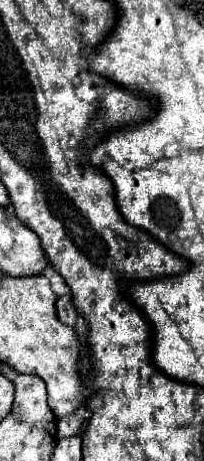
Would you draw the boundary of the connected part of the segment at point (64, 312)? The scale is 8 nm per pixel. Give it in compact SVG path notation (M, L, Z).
M62 296L62 298L58 298L58 302L56 302L56 310L58 310L58 318L60 318L60 322L64 322L64 324L68 324L68 326L74 326L74 324L76 324L76 320L78 320L78 312L76 312L76 308L74 308L70 296Z

